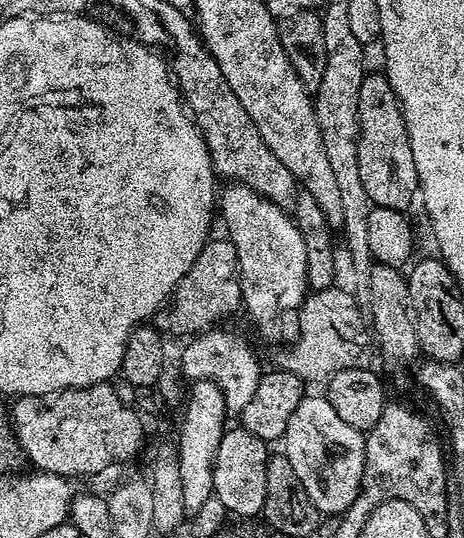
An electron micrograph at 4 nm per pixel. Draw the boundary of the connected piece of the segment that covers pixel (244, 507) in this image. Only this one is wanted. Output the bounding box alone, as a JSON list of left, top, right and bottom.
[213,426,270,517]

